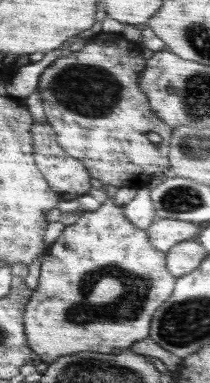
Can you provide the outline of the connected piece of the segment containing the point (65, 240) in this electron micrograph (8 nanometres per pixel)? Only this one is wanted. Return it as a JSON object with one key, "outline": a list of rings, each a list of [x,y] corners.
{"outline":[[[109,197],[100,205],[97,211],[81,211],[80,219],[74,225],[65,227],[58,240],[49,246],[49,251],[44,255],[40,267],[39,282],[37,288],[33,290],[33,299],[29,298],[29,307],[25,307],[25,331],[29,331],[29,347],[33,347],[32,350],[37,355],[41,355],[41,362],[51,364],[51,361],[55,361],[55,359],[84,351],[106,354],[112,353],[115,347],[127,350],[130,346],[135,345],[136,342],[140,342],[151,334],[151,327],[149,325],[152,325],[151,317],[155,317],[153,313],[172,297],[177,277],[173,276],[168,270],[166,253],[157,251],[157,248],[153,247],[146,230],[135,227],[128,223],[128,220],[125,220],[122,208],[123,206],[113,203],[113,199]]]}

